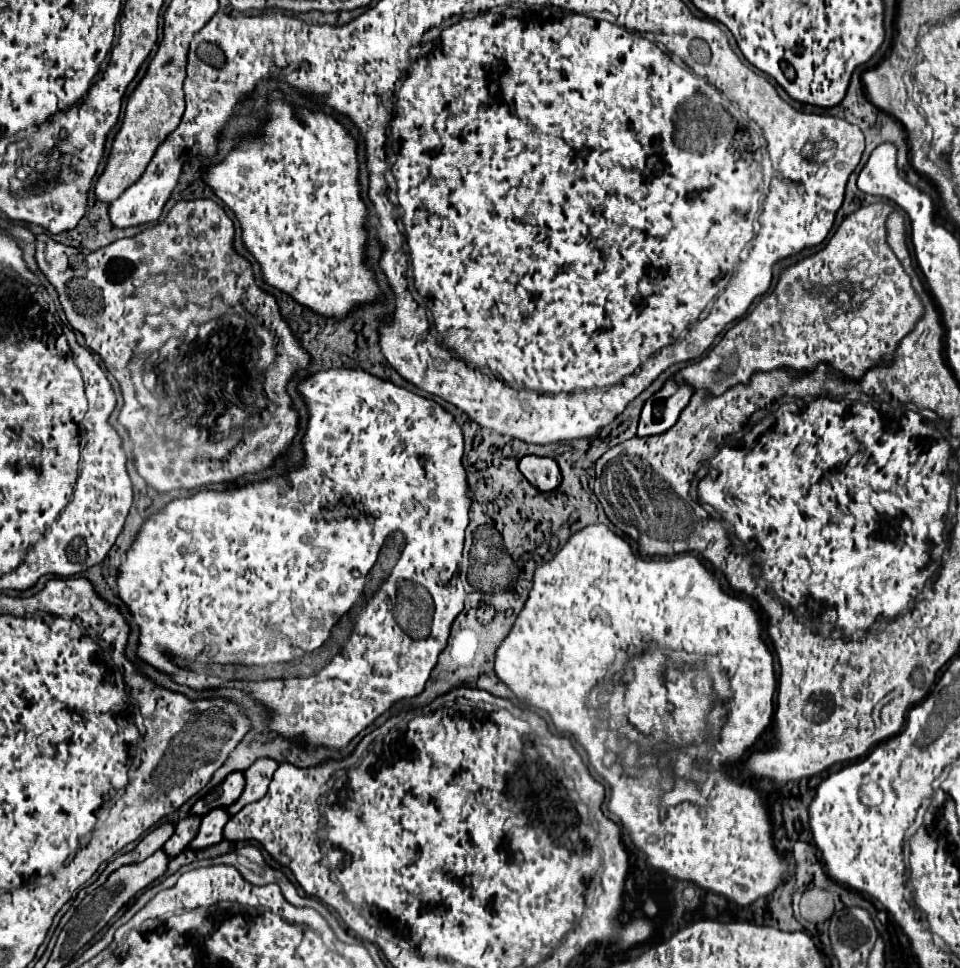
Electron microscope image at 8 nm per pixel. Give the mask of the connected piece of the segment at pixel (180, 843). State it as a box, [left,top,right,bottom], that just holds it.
[164,815,202,857]

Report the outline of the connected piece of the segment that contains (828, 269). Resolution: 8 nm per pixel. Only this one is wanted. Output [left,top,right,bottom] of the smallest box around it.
[676,201,922,395]

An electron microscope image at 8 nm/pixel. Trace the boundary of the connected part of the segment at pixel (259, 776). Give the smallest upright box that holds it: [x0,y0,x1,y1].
[228,757,278,815]

